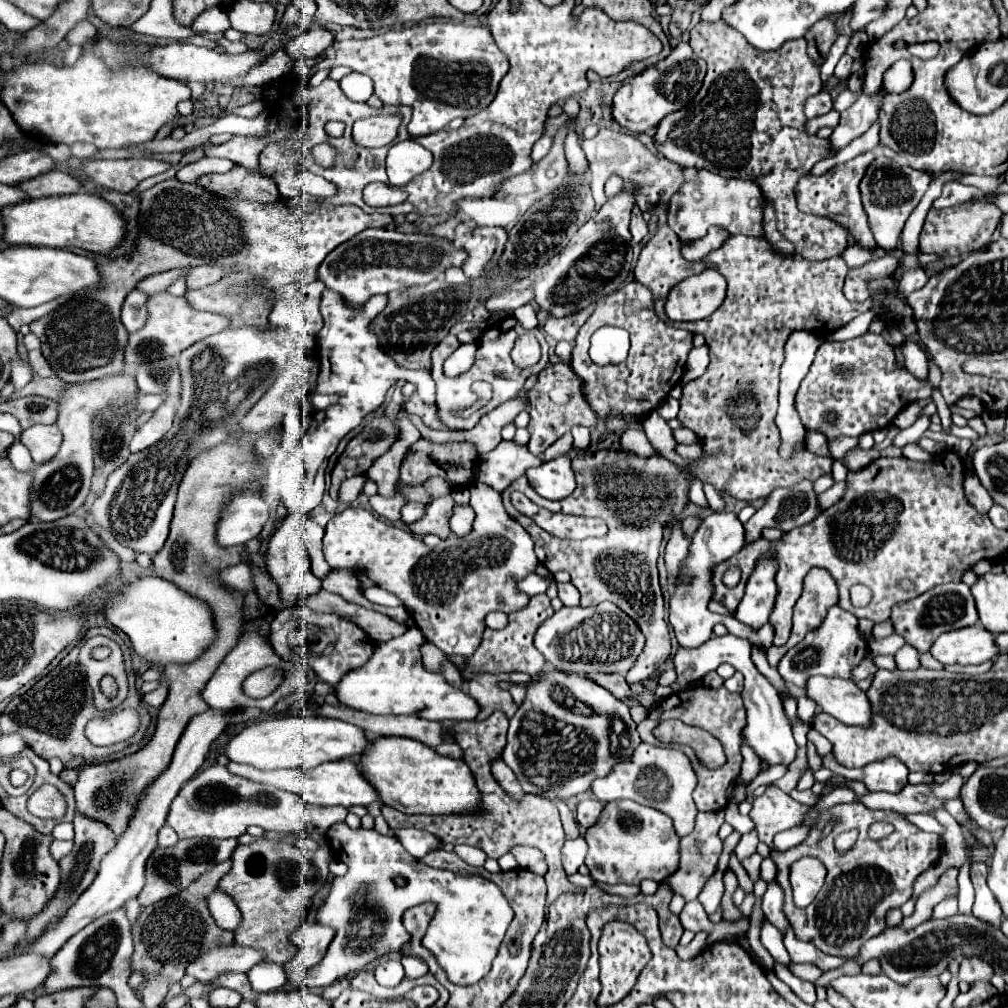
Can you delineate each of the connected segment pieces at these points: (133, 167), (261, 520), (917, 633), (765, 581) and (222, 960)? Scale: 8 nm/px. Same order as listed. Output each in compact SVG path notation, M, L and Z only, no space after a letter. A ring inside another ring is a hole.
M151 155L139 159L111 159L111 161L87 161L83 171L89 179L115 191L129 193L143 179L167 171L171 165L167 161L157 161Z
M237 493L225 505L217 527L219 545L241 545L257 537L269 517L269 505L253 493Z
M965 583L937 585L915 599L897 603L891 609L891 623L893 623L895 633L901 635L905 643L915 647L919 653L927 653L941 633L947 633L951 629L969 627L969 625L975 625L977 621L979 617L977 617L975 599L971 595L971 589Z
M771 555L761 557L747 581L745 597L735 611L735 619L751 627L753 631L761 629L769 621L769 615L773 611L773 601L777 597L775 573L777 561Z
M231 945L229 949L211 949L205 957L199 957L187 967L187 973L201 983L211 983L223 973L247 973L263 959L261 951L251 947Z

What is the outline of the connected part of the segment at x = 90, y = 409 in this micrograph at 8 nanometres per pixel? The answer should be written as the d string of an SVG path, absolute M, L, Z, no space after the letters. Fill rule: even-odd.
M121 373L113 377L103 377L101 381L93 383L79 383L73 385L65 391L65 395L57 401L59 403L59 419L57 427L63 433L63 445L59 453L43 465L36 465L30 457L28 449L19 441L15 441L9 448L8 458L17 471L28 471L28 465L31 465L33 473L33 483L31 483L31 515L37 521L57 521L65 515L75 513L91 485L91 475L93 475L93 439L91 439L91 417L95 411L101 411L109 405L113 409L125 405L129 397L137 395L137 385L133 375Z

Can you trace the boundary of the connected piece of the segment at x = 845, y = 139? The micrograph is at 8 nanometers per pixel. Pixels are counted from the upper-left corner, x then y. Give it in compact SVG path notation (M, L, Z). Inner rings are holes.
M861 95L847 111L841 113L839 125L833 129L829 137L829 145L833 151L847 147L853 139L861 137L873 121L877 121L877 113L881 109L879 95Z

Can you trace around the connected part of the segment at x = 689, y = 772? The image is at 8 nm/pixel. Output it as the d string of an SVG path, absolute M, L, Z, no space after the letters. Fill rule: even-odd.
M641 743L633 751L631 759L613 765L613 771L609 775L599 777L597 781L591 783L591 791L603 803L609 803L613 799L633 799L641 805L667 813L673 819L679 837L689 835L695 827L697 807L691 797L695 787L697 787L697 775L683 751L675 751L669 747L655 747L647 743Z

